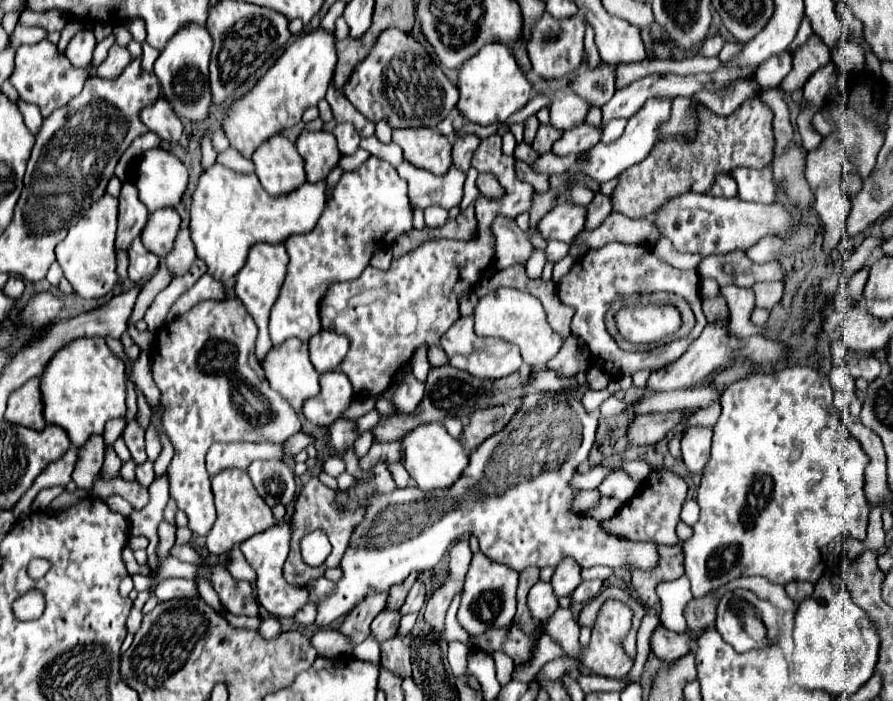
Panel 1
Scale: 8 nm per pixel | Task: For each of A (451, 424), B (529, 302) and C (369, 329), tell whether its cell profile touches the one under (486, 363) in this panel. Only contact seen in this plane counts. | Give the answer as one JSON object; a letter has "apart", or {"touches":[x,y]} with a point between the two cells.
{"A":"apart","B":{"touches":[498,339]},"C":{"touches":[448,328]}}

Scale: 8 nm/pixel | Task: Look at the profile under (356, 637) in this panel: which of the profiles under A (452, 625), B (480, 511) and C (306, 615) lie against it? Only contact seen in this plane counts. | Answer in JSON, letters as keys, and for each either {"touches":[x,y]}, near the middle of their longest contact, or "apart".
{"A":"apart","B":{"touches":[362,599]},"C":"apart"}

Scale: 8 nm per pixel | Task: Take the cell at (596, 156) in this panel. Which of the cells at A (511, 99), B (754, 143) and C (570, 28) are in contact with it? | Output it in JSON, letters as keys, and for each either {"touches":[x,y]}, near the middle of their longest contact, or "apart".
{"A":"apart","B":{"touches":[641,160]},"C":"apart"}

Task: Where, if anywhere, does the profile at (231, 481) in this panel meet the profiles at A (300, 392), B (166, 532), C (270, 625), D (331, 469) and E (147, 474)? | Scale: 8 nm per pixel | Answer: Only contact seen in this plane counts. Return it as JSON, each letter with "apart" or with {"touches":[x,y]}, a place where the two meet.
{"A":"apart","B":"apart","C":"apart","D":"apart","E":"apart"}

